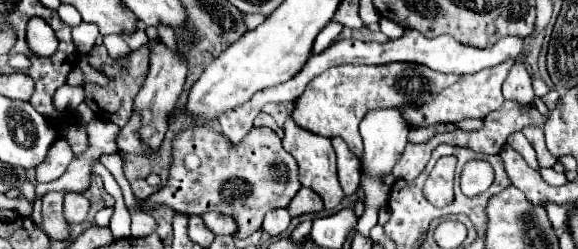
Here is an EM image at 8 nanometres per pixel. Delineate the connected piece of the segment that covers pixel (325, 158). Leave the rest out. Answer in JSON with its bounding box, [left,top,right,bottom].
[283,116,343,208]

